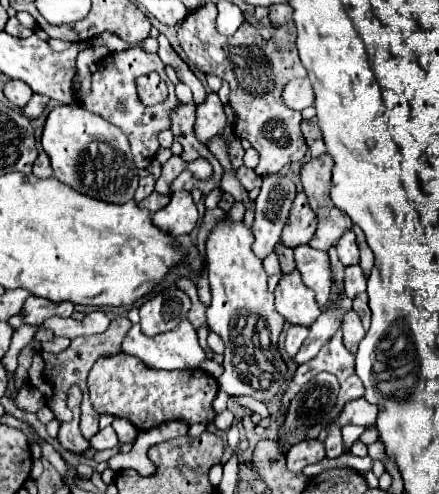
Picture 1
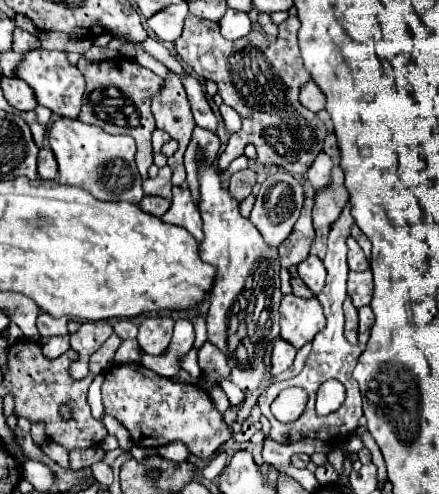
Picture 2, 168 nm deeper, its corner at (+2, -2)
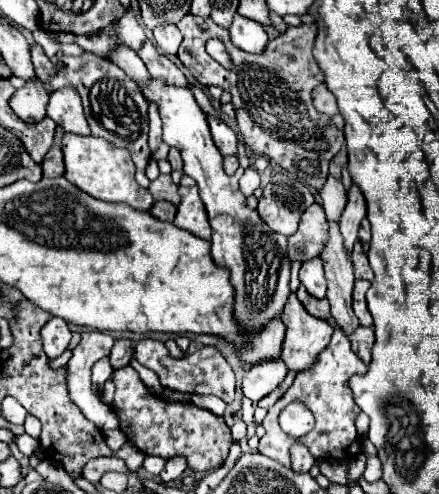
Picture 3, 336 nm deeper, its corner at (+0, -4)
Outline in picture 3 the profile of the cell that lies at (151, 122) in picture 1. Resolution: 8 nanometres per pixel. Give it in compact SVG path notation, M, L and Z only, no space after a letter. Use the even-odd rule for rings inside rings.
M84 52L82 56L62 56L58 64L58 74L46 86L48 92L74 86L74 90L82 98L84 114L90 124L92 136L104 138L116 148L130 150L132 160L136 164L136 182L142 188L148 188L150 180L146 178L144 170L150 160L150 148L148 148L148 102L144 100L140 88L134 80L126 76L124 70L120 70L114 62L98 58L90 52Z

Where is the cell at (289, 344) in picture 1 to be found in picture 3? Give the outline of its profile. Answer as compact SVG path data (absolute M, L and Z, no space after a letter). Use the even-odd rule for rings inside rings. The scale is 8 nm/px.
M282 360L278 362L262 362L254 368L250 368L242 378L242 394L250 398L252 402L262 400L266 394L270 394L286 376L286 364Z

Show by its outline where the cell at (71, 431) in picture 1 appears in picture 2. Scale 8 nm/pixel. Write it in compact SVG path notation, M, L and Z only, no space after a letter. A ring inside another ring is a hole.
M74 448L74 452L70 452L70 468L72 470L80 470L80 468L90 468L92 464L100 462L104 456L102 448Z

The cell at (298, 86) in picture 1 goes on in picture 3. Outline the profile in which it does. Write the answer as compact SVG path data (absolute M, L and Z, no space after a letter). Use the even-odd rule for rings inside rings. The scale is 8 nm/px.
M320 84L320 86L312 92L312 98L314 98L316 110L320 110L320 112L324 112L324 114L328 114L328 116L338 114L336 98L326 90L326 84Z

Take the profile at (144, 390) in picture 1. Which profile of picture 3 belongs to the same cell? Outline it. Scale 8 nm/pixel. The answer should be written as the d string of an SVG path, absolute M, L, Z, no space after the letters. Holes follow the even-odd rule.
M132 366L114 370L112 382L116 386L114 410L120 418L120 428L138 450L164 460L182 456L186 458L188 468L194 472L208 472L224 464L232 446L232 434L224 418L218 418L192 404L172 404L152 396Z

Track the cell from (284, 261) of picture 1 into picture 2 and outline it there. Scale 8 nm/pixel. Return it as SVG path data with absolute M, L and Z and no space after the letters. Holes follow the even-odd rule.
M290 266L290 276L292 276L292 292L296 294L296 296L312 296L312 292L304 286L304 282L300 280L300 276L298 276L298 272L296 272L296 266Z

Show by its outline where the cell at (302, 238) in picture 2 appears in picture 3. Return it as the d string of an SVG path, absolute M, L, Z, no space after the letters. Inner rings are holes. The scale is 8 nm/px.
M312 204L302 216L298 232L288 238L288 258L304 262L320 256L324 242L328 242L328 220L324 208Z

